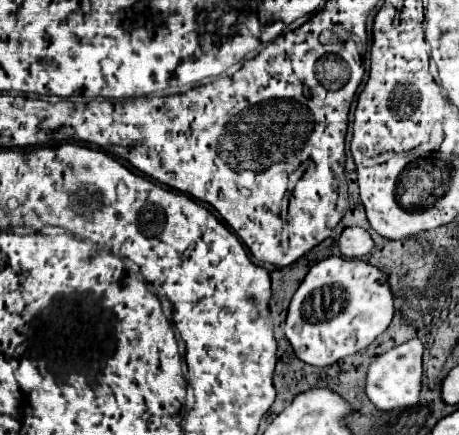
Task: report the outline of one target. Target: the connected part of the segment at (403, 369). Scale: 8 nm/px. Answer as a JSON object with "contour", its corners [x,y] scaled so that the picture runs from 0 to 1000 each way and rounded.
{"contour":[[[893,779],[806,834],[797,857],[797,908],[819,940],[850,945],[863,936],[902,931],[902,922],[911,922],[919,890],[919,807],[924,793],[915,779]]]}

